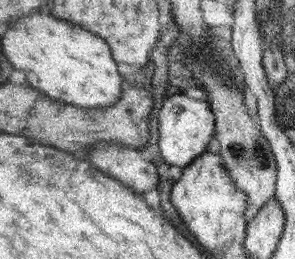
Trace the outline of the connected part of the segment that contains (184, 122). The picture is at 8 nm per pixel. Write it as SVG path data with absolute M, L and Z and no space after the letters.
M173 90L158 113L158 145L164 161L185 169L209 149L211 137L216 137L216 115L205 100L192 99Z

